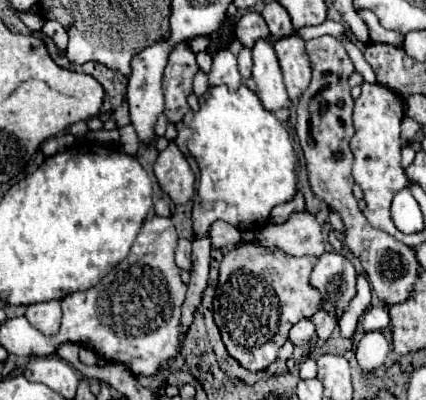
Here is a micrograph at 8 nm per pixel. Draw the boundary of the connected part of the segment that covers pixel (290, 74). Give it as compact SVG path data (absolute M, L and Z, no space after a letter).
M289 35L275 43L275 53L283 71L285 89L291 101L297 101L299 95L307 89L311 81L311 61L305 51L305 39L299 35Z

